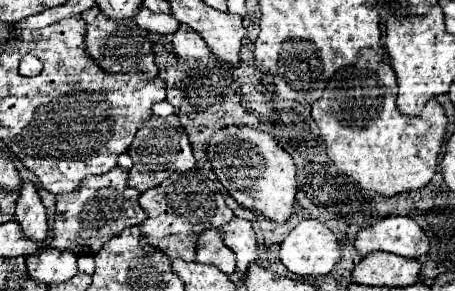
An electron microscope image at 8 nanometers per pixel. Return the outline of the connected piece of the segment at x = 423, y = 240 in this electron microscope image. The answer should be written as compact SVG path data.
M384 217L360 229L354 247L364 257L372 251L388 251L408 259L420 259L430 251L430 239L412 217Z

